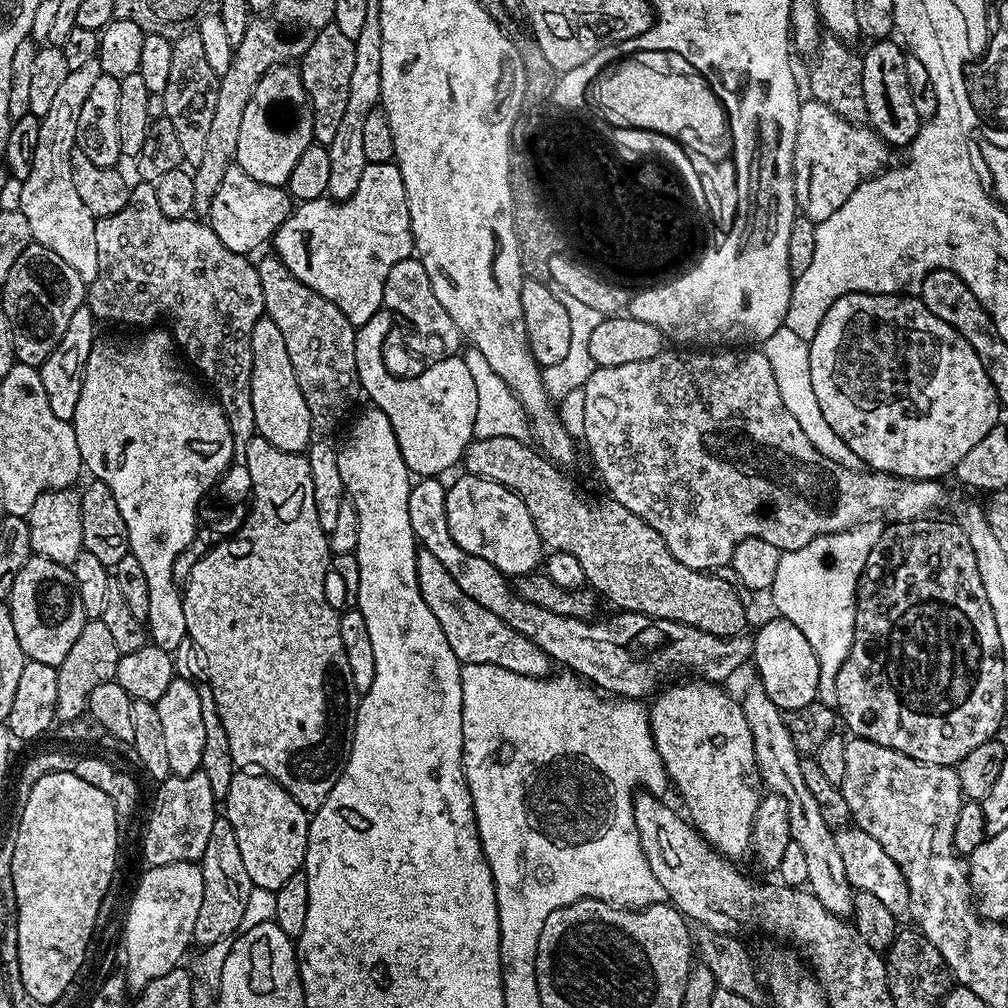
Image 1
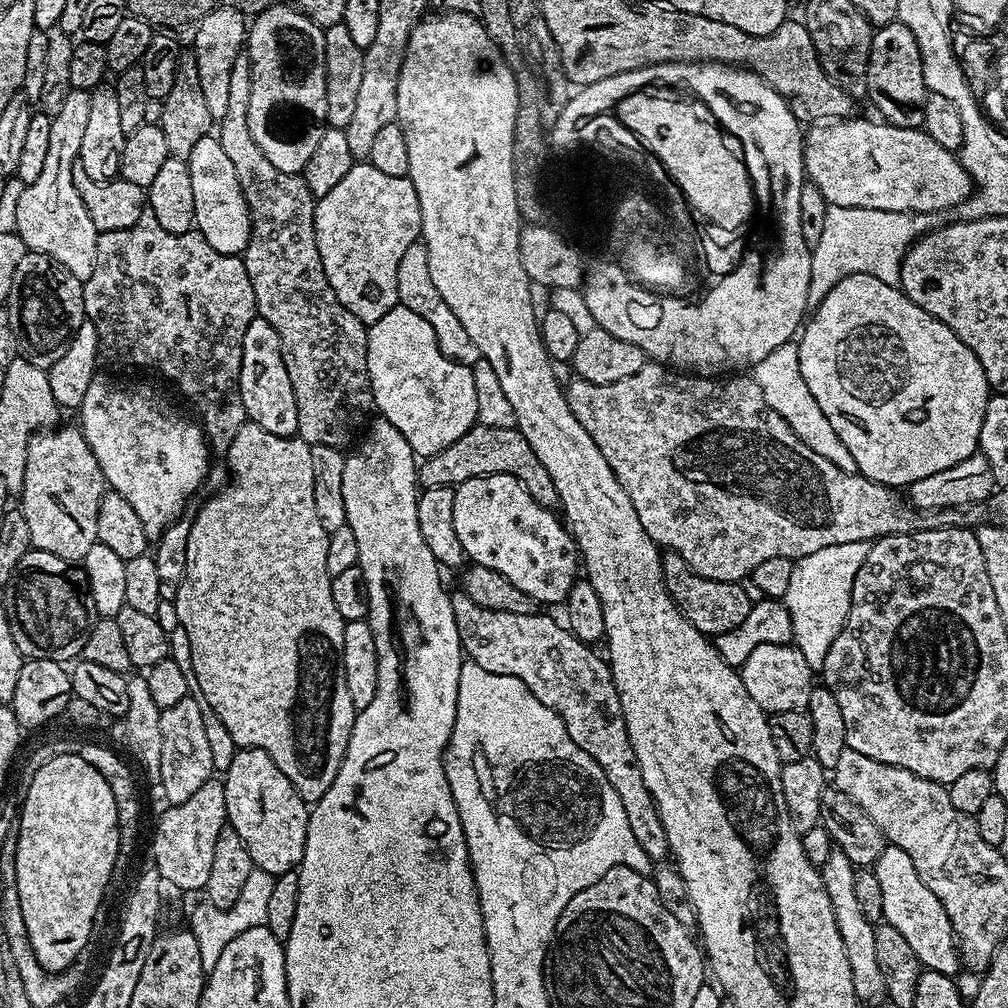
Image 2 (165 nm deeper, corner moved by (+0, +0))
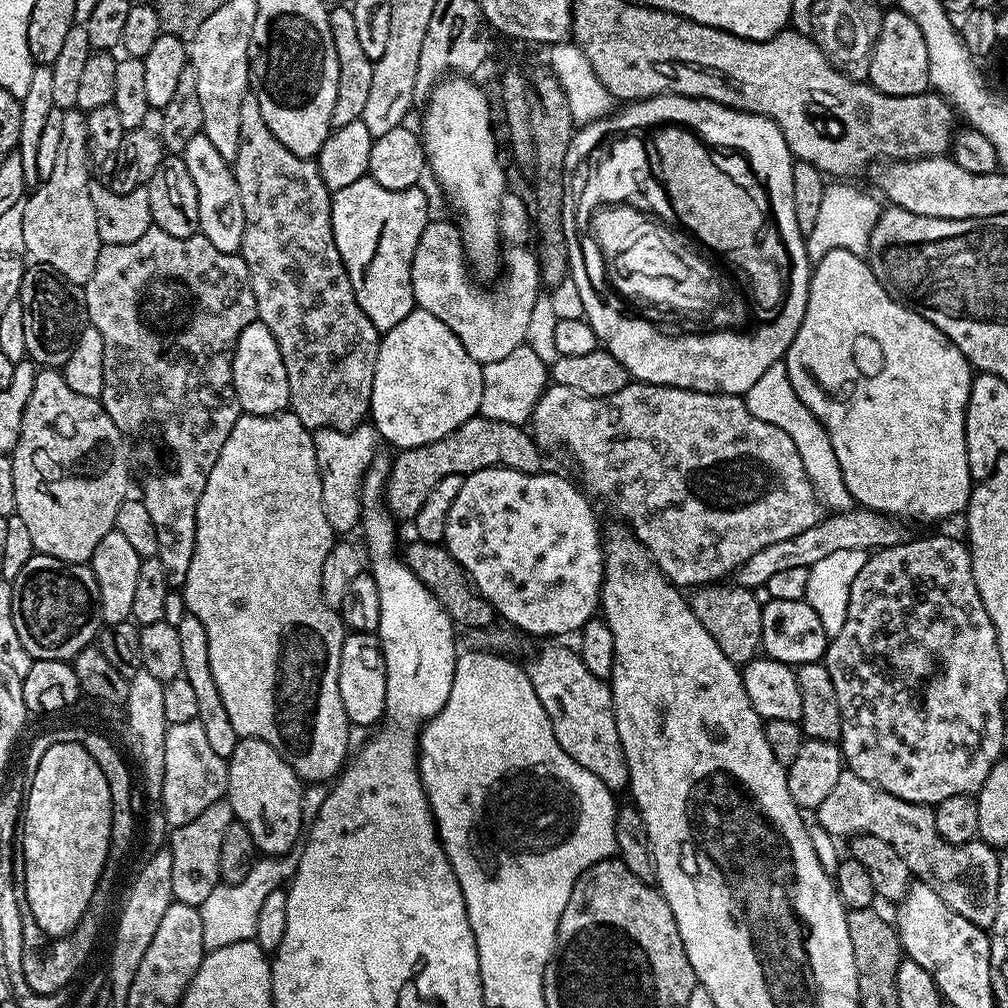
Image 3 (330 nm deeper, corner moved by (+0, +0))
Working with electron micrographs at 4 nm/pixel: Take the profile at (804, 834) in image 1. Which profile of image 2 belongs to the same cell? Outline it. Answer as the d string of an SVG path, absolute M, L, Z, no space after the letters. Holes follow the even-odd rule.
M838 850L825 858L820 868L820 877L826 886L826 894L830 894L830 906L834 906L834 920L838 922L838 932L842 934L842 944L846 946L846 958L850 958L850 972L854 978L854 994L861 1005L876 1004L887 997L886 982L882 978L882 970L878 970L878 957L874 946L874 924L862 914L861 903L858 902L854 890L857 869Z

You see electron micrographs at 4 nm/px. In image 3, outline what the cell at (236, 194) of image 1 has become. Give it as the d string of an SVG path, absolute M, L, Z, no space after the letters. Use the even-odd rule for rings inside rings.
M202 134L190 138L186 150L182 153L186 170L194 178L194 190L198 190L198 218L200 219L199 235L205 236L217 250L239 253L242 246L244 215L242 214L242 194L238 182L232 173L232 164L218 154L218 150Z

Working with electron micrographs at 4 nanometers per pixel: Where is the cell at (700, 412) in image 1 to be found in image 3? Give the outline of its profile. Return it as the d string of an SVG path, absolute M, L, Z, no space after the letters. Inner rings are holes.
M629 382L622 390L618 390L618 394L594 398L570 390L570 386L549 383L532 411L530 431L533 440L541 450L568 448L569 454L576 459L576 464L580 467L580 476L585 484L583 487L593 497L601 496L625 520L621 521L627 525L632 535L642 542L642 546L646 546L646 550L668 581L688 590L731 577L736 569L742 566L742 562L746 562L746 558L754 558L758 550L774 542L782 542L786 538L794 538L802 534L802 530L809 528L821 515L820 508L816 505L818 494L802 466L802 458L798 458L798 450L794 450L794 442L790 439L790 434L786 434L786 430L778 430L778 426L770 426L770 422L762 422L762 418L754 418L743 396Z

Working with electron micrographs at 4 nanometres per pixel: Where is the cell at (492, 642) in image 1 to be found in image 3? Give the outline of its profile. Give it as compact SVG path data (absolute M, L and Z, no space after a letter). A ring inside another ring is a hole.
M548 642L544 649L526 664L526 671L530 682L534 686L534 694L538 694L538 702L542 702L542 710L550 718L554 726L554 734L558 738L558 746L578 762L578 766L586 766L590 774L594 774L603 784L613 790L619 788L627 789L628 783L628 763L622 750L622 742L618 734L618 722L616 721L616 711L612 701L611 687L605 681L594 678L590 670L586 670L586 662L582 662L579 651L563 648L563 643Z

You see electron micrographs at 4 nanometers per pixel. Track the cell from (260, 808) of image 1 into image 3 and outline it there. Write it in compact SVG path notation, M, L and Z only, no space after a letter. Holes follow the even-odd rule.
M237 739L234 754L227 757L227 762L226 799L232 808L233 817L246 826L246 830L250 830L250 838L254 838L257 853L264 856L289 855L297 847L306 824L305 785L299 774L284 761L278 750L274 750L274 746L270 746L270 742L261 740Z

